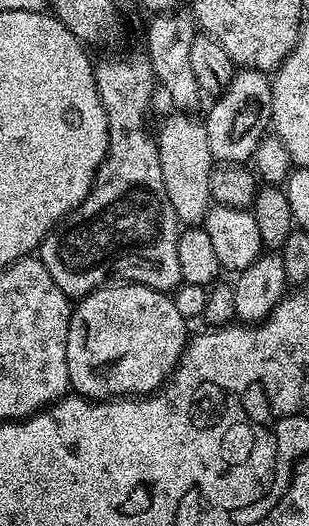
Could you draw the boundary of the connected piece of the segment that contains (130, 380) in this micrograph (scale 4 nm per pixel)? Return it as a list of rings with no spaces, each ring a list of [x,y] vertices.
[[[133,282],[111,283],[81,297],[68,322],[70,388],[87,400],[149,396],[166,383],[188,339],[188,321],[167,293]]]

